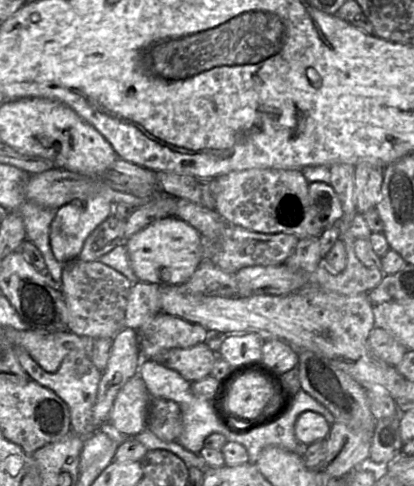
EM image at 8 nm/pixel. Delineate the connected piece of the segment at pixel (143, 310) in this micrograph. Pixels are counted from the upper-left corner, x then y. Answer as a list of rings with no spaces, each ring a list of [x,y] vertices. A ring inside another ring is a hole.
[[[145,282],[132,285],[124,318],[124,328],[137,330],[161,312],[160,286]]]

